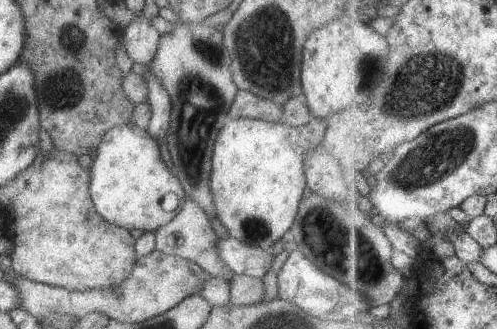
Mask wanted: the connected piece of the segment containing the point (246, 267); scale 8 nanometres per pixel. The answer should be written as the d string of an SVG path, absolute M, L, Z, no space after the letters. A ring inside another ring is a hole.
M217 238L217 241L215 241L215 253L217 253L217 257L221 259L223 265L229 267L229 269L237 275L244 275L251 278L262 279L272 265L277 252L278 250L274 252L274 245L261 249L261 247L257 247L257 245L241 243L233 238Z

